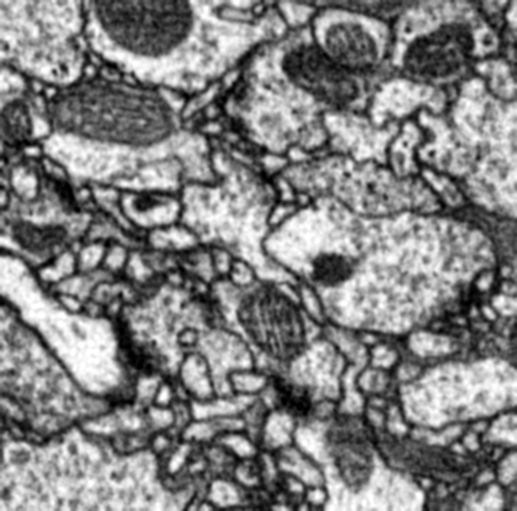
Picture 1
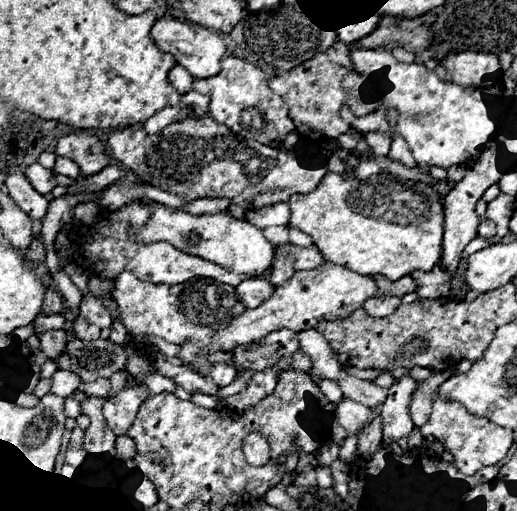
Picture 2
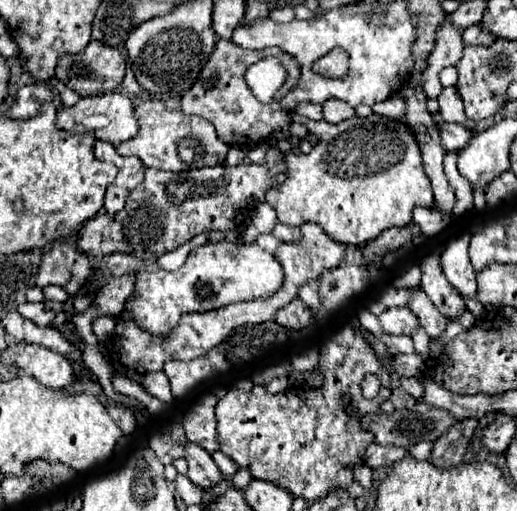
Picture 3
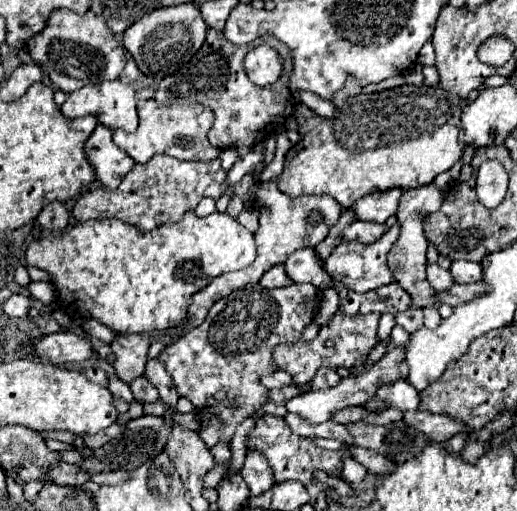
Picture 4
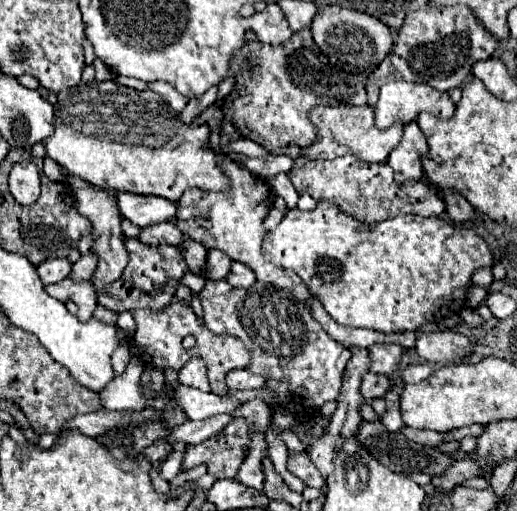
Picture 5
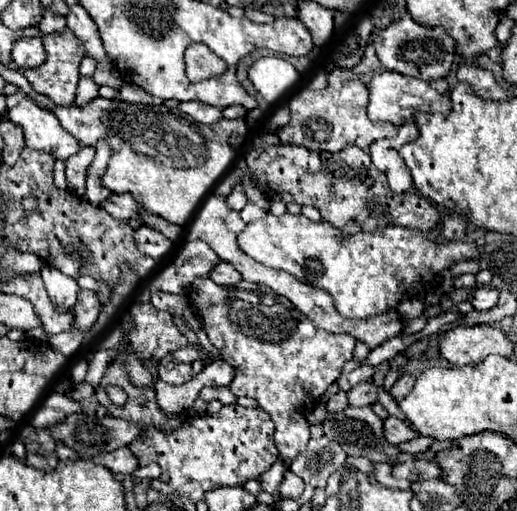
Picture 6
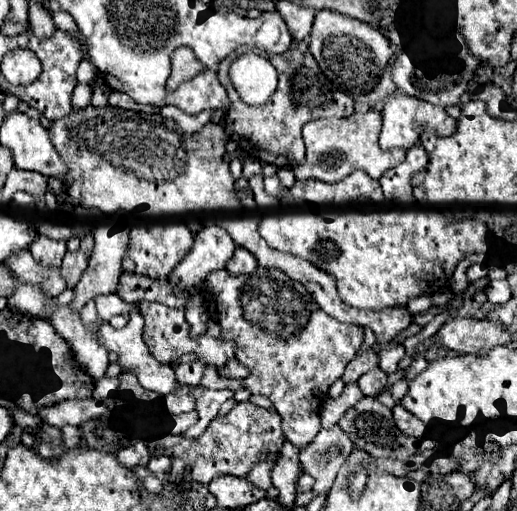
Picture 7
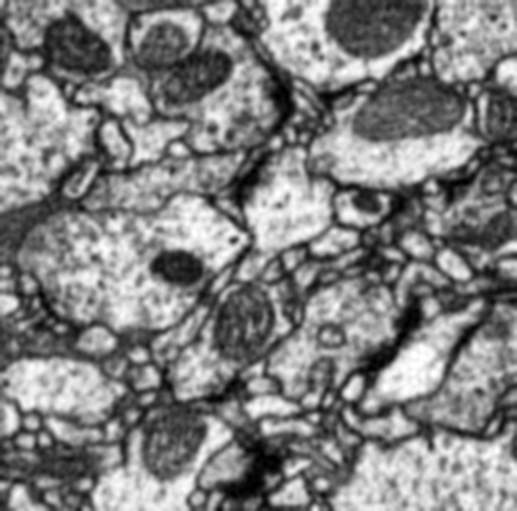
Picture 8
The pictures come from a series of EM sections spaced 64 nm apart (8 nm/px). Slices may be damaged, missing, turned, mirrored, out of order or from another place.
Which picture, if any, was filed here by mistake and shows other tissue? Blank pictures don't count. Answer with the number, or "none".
none

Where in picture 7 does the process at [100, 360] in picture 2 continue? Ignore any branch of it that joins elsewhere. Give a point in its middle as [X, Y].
[371, 427]

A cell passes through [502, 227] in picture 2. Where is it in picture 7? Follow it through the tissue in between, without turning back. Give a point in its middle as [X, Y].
[83, 94]

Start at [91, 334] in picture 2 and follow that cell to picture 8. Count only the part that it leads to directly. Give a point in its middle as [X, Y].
[142, 378]

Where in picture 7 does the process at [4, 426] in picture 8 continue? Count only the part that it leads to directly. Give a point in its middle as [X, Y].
[488, 454]

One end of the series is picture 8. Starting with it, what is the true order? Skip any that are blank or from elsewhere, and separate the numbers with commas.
8, 1, 5, 4, 7, 6, 3, 2

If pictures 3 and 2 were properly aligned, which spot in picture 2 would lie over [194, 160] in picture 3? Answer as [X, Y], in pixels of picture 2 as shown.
[252, 129]

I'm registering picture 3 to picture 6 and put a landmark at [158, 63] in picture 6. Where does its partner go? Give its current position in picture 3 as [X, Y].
[377, 68]

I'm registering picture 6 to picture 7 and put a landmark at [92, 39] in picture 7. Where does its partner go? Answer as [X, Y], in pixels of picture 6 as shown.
[101, 31]

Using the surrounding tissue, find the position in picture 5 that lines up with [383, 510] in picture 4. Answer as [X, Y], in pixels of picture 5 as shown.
[133, 510]

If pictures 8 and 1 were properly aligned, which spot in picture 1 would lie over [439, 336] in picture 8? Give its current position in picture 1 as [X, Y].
[77, 336]

